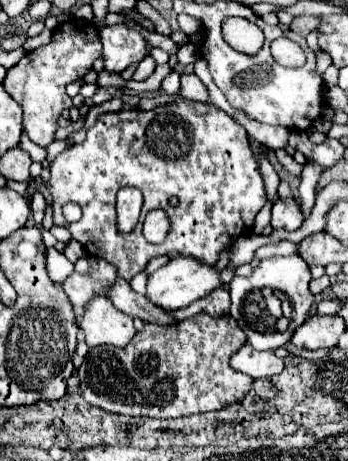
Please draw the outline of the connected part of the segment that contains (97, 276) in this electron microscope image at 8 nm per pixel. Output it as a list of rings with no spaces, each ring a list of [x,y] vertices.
[[[93,259],[89,275],[71,273],[63,281],[63,291],[67,293],[73,307],[83,308],[84,313],[85,303],[93,295],[105,295],[107,285],[111,285],[111,281],[115,281],[115,279],[117,279],[115,265],[111,265],[109,261],[103,261],[103,259]]]

